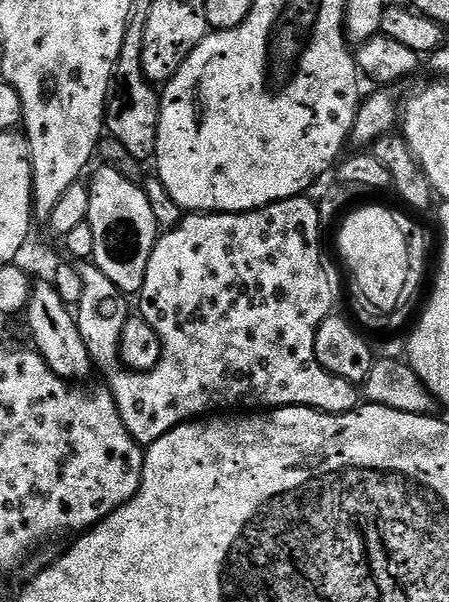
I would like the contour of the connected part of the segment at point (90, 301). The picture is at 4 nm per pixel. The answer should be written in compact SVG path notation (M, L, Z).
M82 261L77 264L80 273L80 285L84 290L80 292L80 301L76 304L76 318L80 337L84 337L84 345L90 354L90 362L105 373L119 370L120 356L118 346L124 333L124 325L132 318L132 303L122 290L106 276L93 261Z

